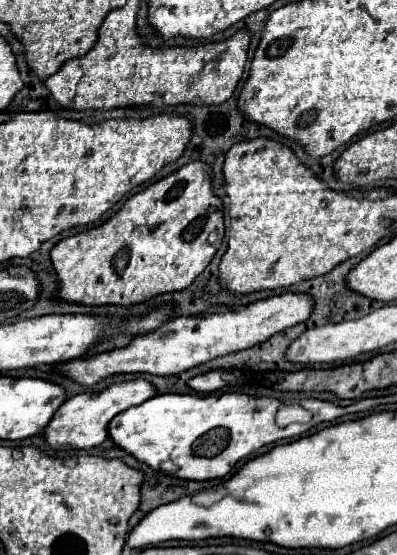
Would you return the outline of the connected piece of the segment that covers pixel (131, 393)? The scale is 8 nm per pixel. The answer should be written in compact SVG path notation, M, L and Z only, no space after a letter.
M135 378L135 380L123 380L117 384L107 386L101 392L83 392L77 394L73 398L69 398L53 416L53 420L49 422L49 426L45 428L45 438L49 442L51 448L55 450L67 450L67 448L75 448L75 450L89 450L95 448L99 444L103 444L109 438L109 422L123 410L131 408L131 406L139 406L145 400L153 398L157 392L157 388L145 380L145 378Z

